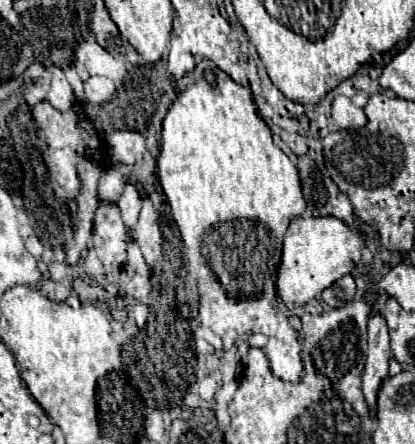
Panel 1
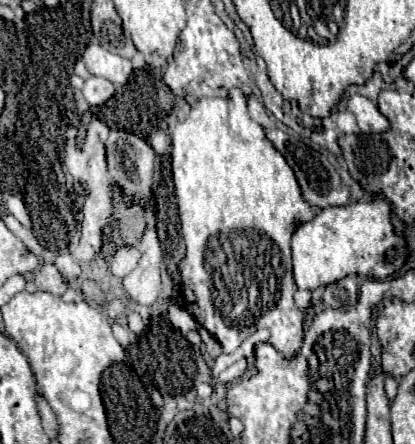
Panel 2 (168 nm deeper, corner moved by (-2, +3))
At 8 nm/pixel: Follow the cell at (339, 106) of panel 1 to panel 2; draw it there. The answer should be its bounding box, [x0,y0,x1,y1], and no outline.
[348,94,390,134]

